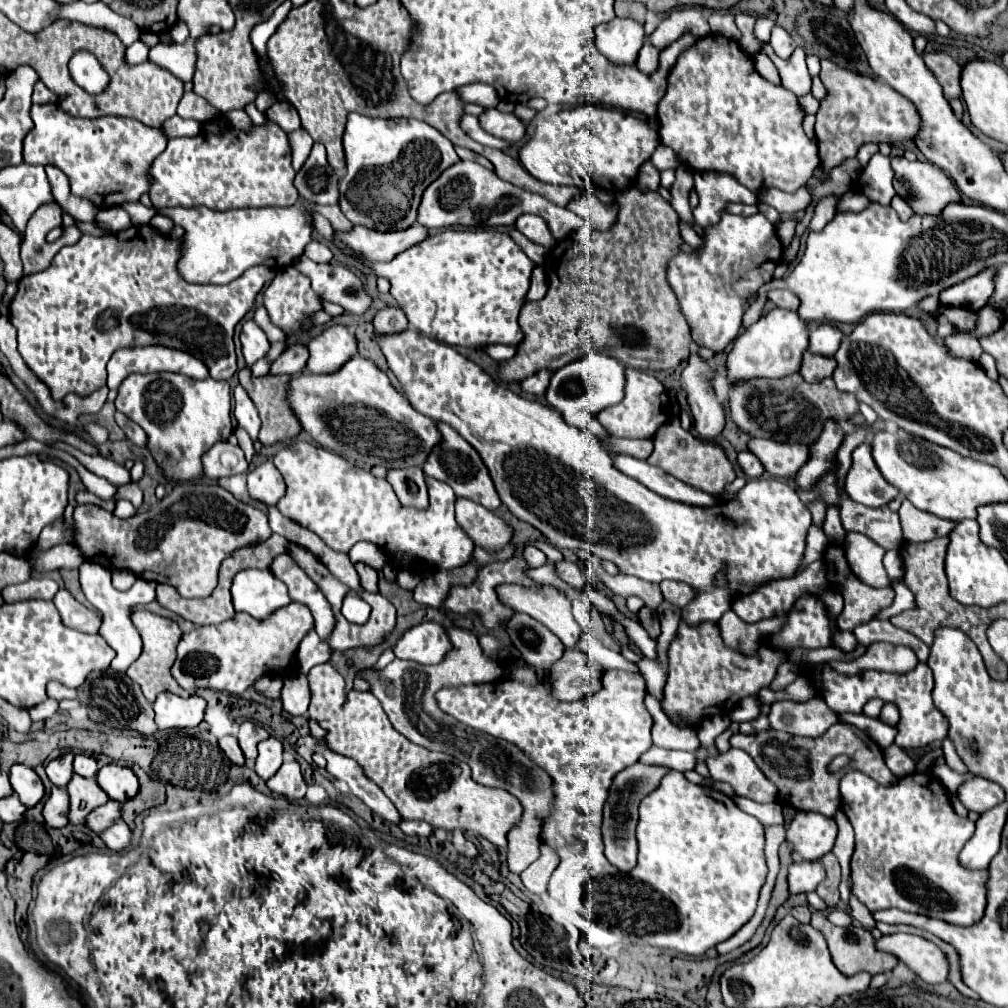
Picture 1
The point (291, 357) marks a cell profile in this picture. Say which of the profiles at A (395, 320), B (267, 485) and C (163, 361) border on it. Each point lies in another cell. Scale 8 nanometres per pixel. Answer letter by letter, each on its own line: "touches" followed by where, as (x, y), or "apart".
A: apart
B: apart
C: apart

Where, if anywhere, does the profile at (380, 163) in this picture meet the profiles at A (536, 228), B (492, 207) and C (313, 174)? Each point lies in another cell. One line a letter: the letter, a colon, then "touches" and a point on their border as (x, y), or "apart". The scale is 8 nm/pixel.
A: apart
B: touches (429, 184)
C: touches (338, 191)

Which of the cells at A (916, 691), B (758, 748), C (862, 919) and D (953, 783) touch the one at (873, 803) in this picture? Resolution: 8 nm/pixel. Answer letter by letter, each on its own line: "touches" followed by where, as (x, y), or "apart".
A: apart
B: touches (868, 776)
C: touches (861, 903)
D: touches (938, 780)

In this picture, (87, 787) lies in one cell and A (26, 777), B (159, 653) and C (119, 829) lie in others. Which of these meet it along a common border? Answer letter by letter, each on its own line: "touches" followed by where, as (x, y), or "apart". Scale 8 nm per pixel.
A: apart
B: apart
C: apart

